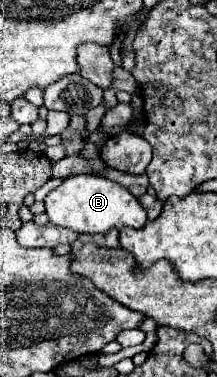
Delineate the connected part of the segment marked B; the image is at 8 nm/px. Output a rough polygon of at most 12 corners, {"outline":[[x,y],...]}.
{"outline":[[98,174],[46,198],[52,224],[78,234],[140,228],[146,210]]}

